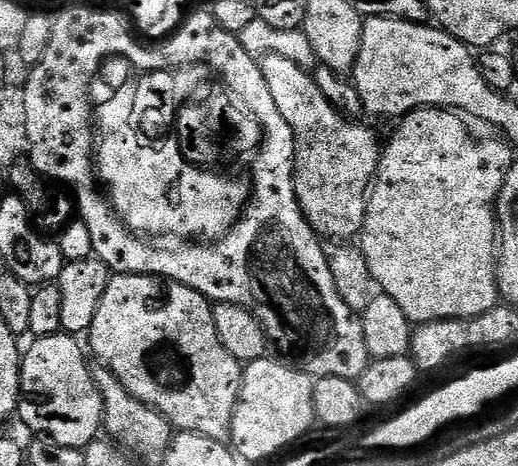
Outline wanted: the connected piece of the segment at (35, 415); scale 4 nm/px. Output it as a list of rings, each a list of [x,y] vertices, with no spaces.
[[[62,332],[36,339],[32,343],[34,346],[24,351],[21,359],[21,400],[17,404],[16,417],[21,418],[27,429],[34,430],[34,435],[81,450],[102,433],[105,405],[94,371],[89,371],[90,359],[77,342],[80,341],[74,335]]]

